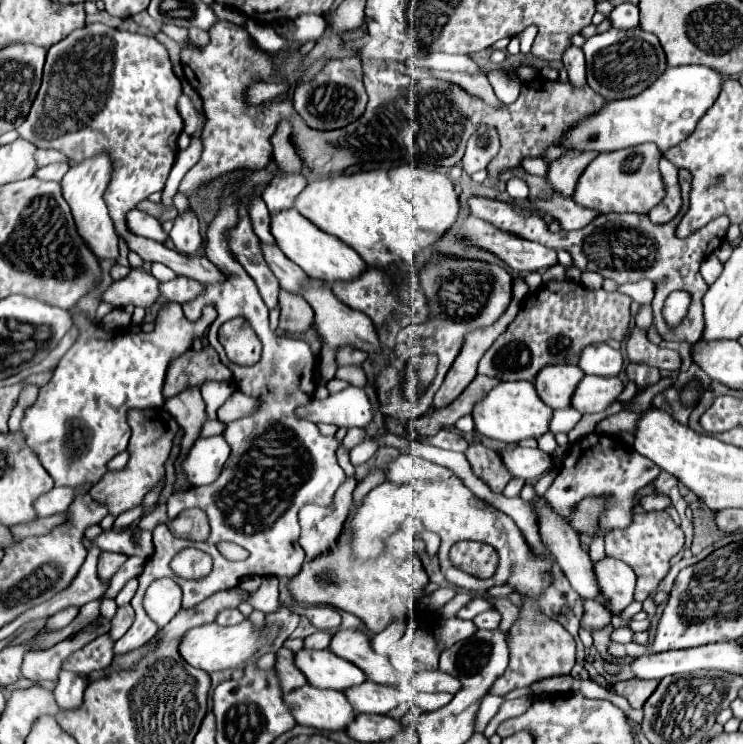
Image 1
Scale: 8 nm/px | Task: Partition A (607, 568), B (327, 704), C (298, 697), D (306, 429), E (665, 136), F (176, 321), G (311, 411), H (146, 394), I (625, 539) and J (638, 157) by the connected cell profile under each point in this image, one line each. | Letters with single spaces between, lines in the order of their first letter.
A
B C
D
E
F H
G
I
J

